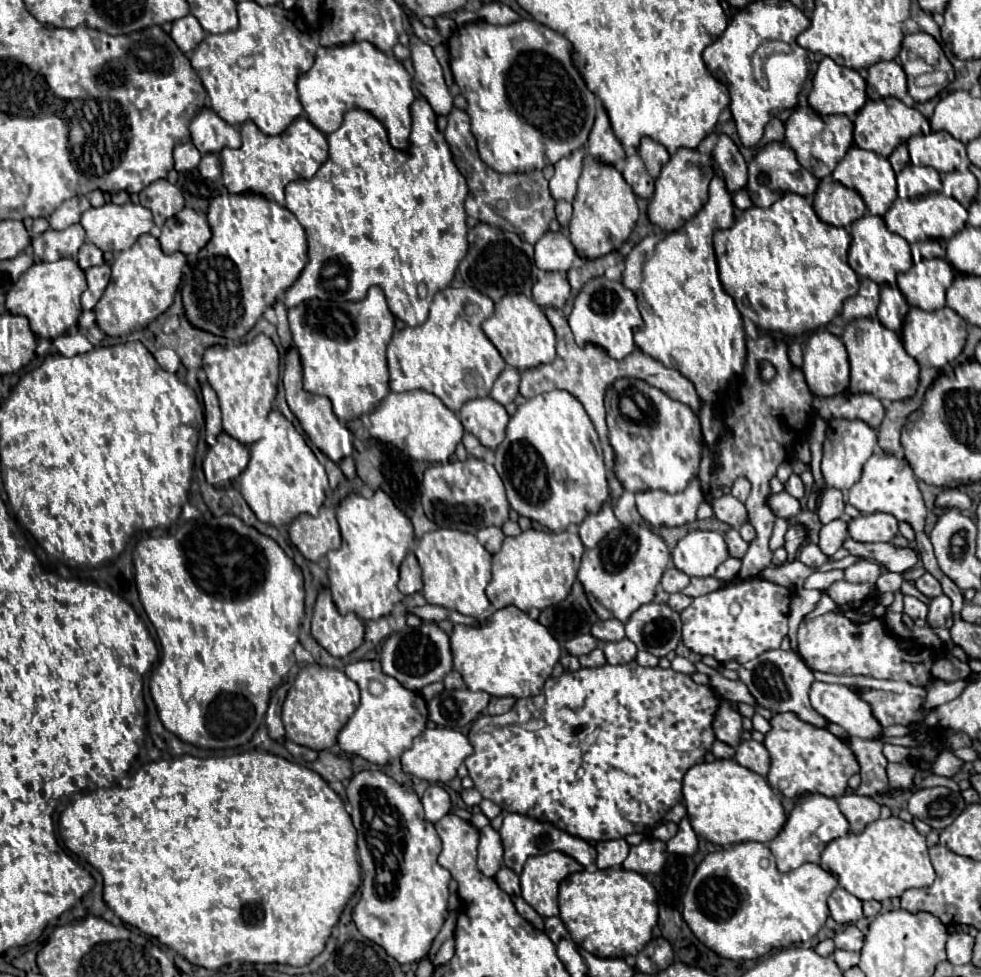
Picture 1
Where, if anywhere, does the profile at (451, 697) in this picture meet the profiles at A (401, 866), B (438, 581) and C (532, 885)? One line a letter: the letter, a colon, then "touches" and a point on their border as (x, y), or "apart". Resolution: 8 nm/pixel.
A: apart
B: apart
C: apart

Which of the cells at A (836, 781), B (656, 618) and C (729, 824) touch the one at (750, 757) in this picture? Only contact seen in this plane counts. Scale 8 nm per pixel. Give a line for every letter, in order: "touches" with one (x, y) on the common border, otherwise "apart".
A: touches (769, 757)
B: apart
C: touches (747, 768)

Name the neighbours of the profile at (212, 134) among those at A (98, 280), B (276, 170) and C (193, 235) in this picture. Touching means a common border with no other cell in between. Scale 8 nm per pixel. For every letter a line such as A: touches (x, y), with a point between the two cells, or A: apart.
A: apart
B: touches (232, 147)
C: apart

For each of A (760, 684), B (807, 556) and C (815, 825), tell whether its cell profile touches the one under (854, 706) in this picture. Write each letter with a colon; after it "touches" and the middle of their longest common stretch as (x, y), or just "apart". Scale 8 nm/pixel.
A: touches (813, 707)
B: apart
C: apart

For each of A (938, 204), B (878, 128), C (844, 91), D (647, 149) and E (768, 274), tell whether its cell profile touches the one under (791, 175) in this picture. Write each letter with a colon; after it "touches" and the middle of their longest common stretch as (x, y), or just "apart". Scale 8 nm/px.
A: apart
B: apart
C: apart
D: apart
E: touches (798, 194)

